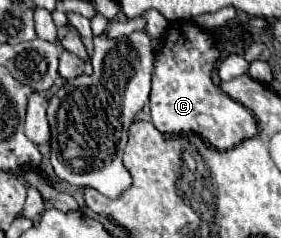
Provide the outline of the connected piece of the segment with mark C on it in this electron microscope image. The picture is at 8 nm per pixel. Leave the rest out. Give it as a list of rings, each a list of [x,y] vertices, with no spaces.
[[[189,20],[171,22],[161,50],[155,54],[155,74],[151,88],[151,120],[163,134],[195,132],[217,150],[227,150],[259,134],[255,116],[241,102],[229,98],[211,80],[211,70],[219,58],[209,34]]]

